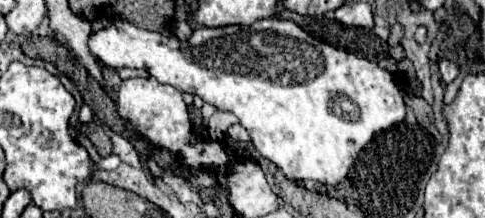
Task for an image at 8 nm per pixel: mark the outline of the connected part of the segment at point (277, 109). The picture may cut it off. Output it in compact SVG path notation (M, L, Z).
M269 17L259 19L249 27L201 27L193 31L191 41L181 43L177 37L165 37L161 33L139 29L127 21L117 19L111 27L89 35L89 49L107 67L145 69L157 81L169 83L183 93L199 95L203 101L215 105L217 109L233 113L247 129L259 157L275 163L289 181L309 179L323 185L341 183L349 175L349 169L353 167L359 151L377 133L387 131L389 127L405 119L403 93L393 73L381 69L373 61L321 43L319 39L313 41L313 37L293 21Z

